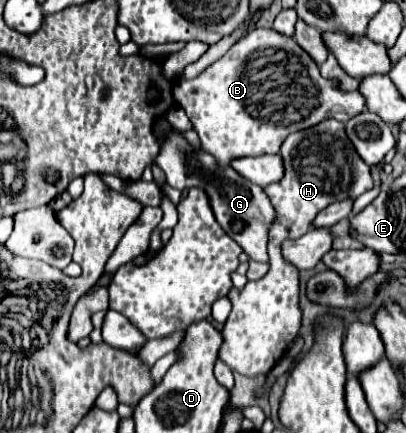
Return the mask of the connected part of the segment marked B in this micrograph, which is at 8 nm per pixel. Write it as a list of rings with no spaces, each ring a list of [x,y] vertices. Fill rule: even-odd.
[[[255,28],[245,38],[235,42],[223,58],[207,66],[199,76],[187,80],[181,78],[173,86],[175,102],[189,116],[193,130],[199,134],[201,148],[213,154],[219,164],[229,166],[229,160],[241,156],[263,156],[277,154],[283,140],[297,130],[305,130],[313,124],[323,122],[325,118],[335,118],[339,122],[347,122],[365,108],[363,96],[355,92],[339,92],[335,84],[325,80],[319,74],[319,66],[299,48],[293,38],[287,38],[269,28]],[[259,50],[259,56],[249,56]]]

